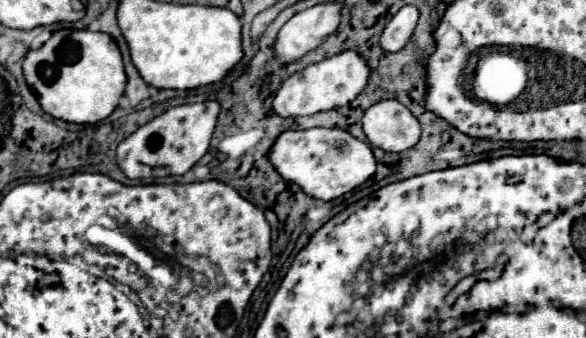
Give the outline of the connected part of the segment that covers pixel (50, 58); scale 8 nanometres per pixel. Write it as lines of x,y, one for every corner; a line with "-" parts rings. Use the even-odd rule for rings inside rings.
59,30
37,50
25,56
25,80
35,92
41,108
53,118
77,124
97,124
119,104
127,76
117,44
105,32

